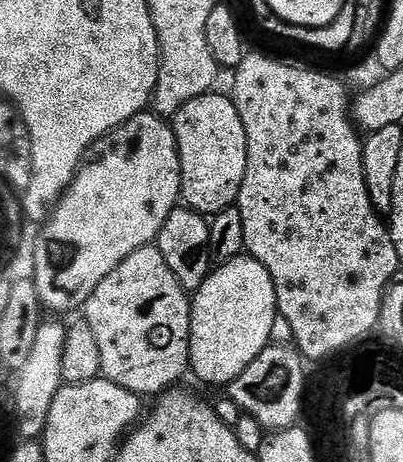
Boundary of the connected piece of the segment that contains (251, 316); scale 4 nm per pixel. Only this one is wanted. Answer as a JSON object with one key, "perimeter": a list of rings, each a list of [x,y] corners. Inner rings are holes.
{"perimeter":[[[238,257],[214,266],[198,291],[192,292],[189,316],[189,366],[205,383],[224,388],[235,382],[270,346],[271,325],[277,316],[271,273],[251,257]]]}

